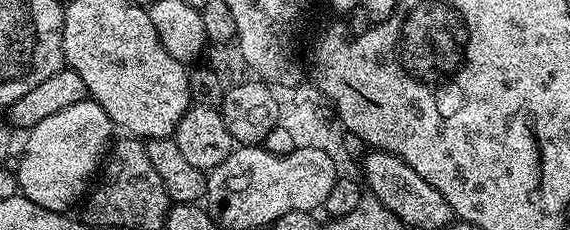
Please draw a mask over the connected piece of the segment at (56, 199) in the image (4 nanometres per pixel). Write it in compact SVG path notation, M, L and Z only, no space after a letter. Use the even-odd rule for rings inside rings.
M88 98L43 118L31 126L20 153L18 191L50 212L66 213L88 193L93 172L100 169L111 146L113 125L105 110ZM91 180L91 181L90 181Z

